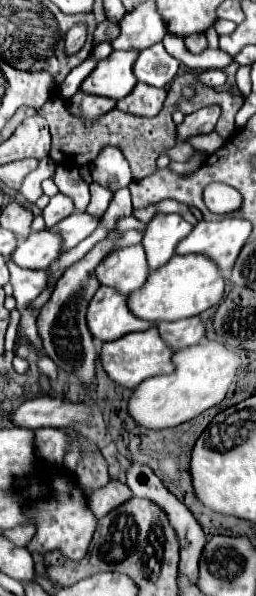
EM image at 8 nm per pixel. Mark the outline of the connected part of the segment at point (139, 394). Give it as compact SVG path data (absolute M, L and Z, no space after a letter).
M202 341L174 353L174 373L142 381L128 399L128 415L146 429L160 431L176 427L218 405L236 377L240 357L218 341Z

